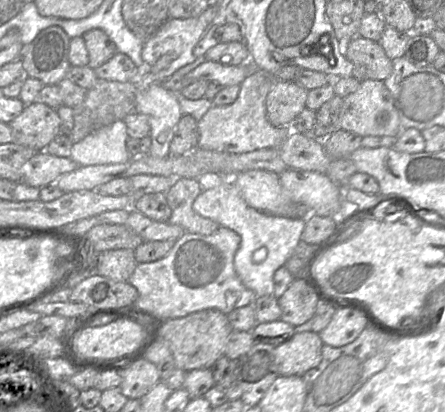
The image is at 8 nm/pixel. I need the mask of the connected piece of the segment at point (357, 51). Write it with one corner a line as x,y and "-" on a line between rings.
356,36
346,43
346,58
353,64
357,80
386,80
392,73
393,62
382,46
373,40

